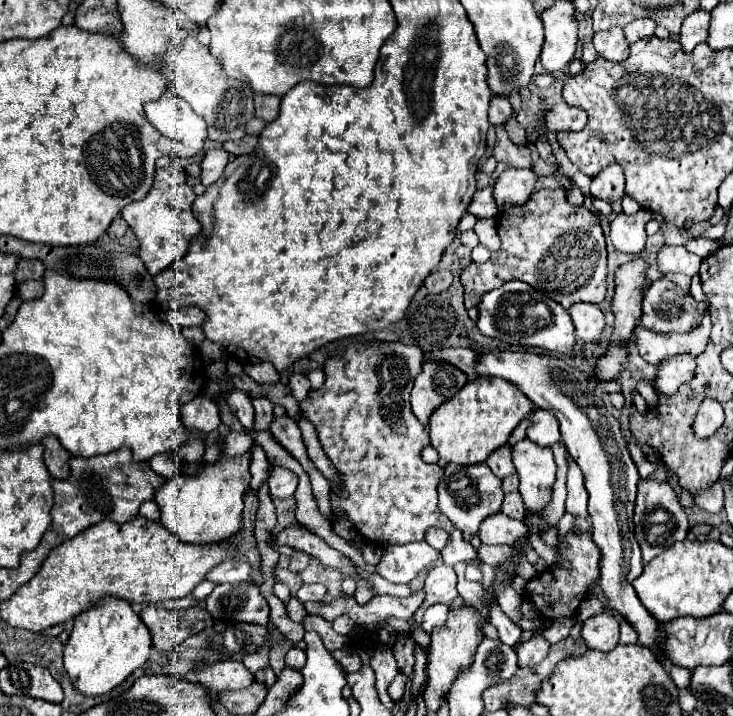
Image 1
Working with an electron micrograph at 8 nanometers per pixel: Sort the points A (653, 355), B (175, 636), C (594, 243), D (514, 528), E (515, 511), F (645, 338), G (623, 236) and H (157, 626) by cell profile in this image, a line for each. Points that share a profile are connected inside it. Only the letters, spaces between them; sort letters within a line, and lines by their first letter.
A F
B H
C
D
E
G

